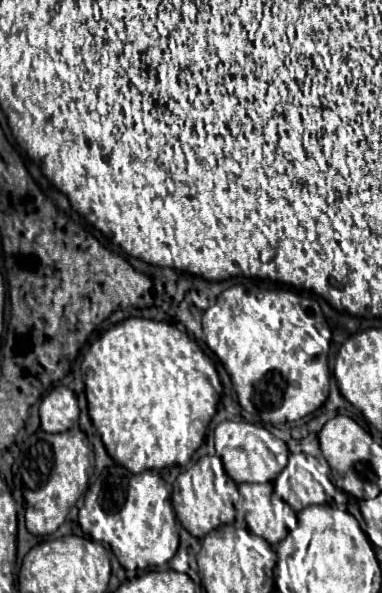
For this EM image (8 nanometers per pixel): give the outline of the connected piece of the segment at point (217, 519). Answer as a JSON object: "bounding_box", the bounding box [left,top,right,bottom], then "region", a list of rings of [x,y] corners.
{"bounding_box":[172,455,238,539],"region":[[[206,455],[188,471],[178,475],[172,493],[172,507],[182,527],[194,537],[202,539],[216,527],[234,521],[236,511],[233,503],[238,499],[238,485],[226,473],[221,459]]]}

